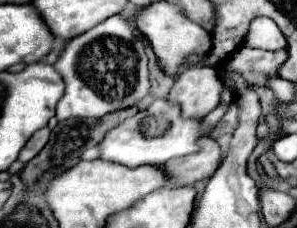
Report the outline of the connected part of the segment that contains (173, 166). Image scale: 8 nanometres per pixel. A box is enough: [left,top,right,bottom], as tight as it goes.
[164,136,224,186]

